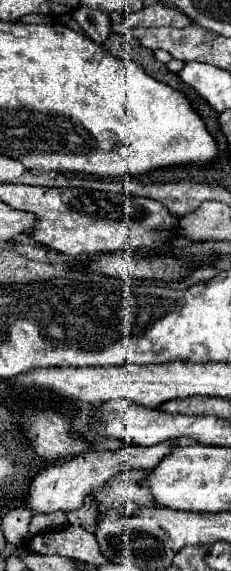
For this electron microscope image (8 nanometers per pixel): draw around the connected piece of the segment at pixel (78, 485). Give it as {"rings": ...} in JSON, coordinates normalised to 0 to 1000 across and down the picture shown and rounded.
{"rings":[[[693,774],[667,781],[554,781],[528,788],[424,788],[424,792],[372,792],[346,799],[320,799],[312,806],[286,806],[268,813],[242,813],[173,827],[121,858],[121,872],[87,886],[121,886],[147,897],[329,893],[364,883],[372,869],[390,869],[407,858],[450,855],[485,837],[502,837],[502,830],[528,830],[545,823],[623,827],[641,820],[667,820],[727,792],[736,792],[727,774]]]}

